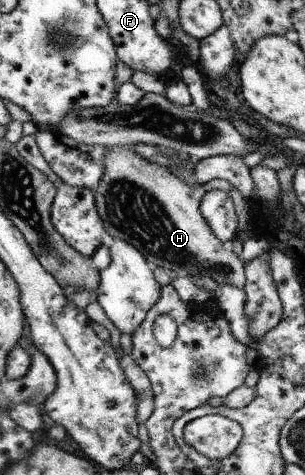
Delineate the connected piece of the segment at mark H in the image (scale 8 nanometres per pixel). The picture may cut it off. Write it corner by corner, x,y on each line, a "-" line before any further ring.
114,145
106,148
108,148
108,156
104,160
104,176
101,178
100,185
94,190
97,211
105,223
105,231
110,236
137,247
151,266
165,268
168,272
176,272
178,277
193,277
204,273
210,275
217,282
218,287
229,284
243,289
246,278
241,257
238,257
231,247
224,246
224,243
210,230
200,207
204,194
208,190
214,190
214,188
230,190
230,183
224,179
212,179
212,182
204,183
204,186
195,187
185,183
172,170
141,157
134,147

